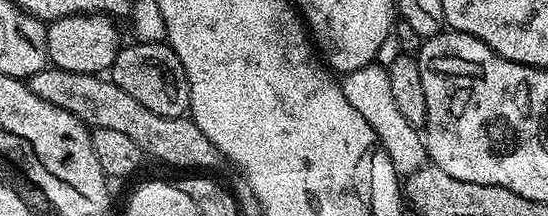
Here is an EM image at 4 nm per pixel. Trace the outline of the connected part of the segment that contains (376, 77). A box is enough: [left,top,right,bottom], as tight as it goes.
[343,62,429,178]

